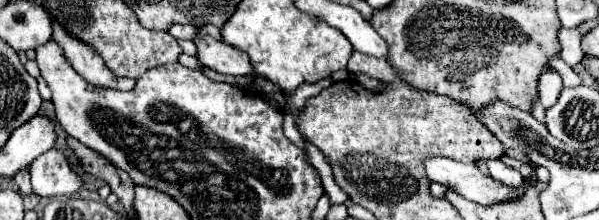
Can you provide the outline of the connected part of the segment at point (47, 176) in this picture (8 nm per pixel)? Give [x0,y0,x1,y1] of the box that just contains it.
[30,149,82,197]

